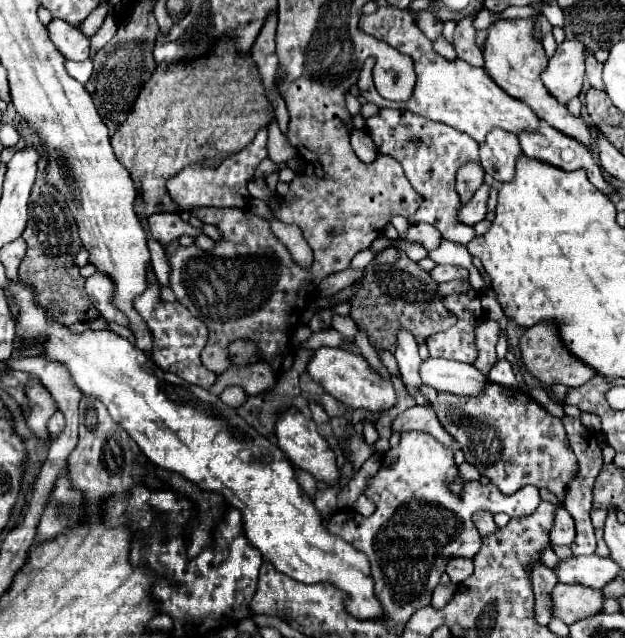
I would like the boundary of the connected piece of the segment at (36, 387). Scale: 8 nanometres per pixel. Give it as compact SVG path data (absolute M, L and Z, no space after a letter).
M31 381L25 387L25 395L29 399L29 413L27 413L27 425L31 429L31 433L41 439L41 441L49 441L49 433L47 433L47 421L49 417L59 409L57 401L51 397L51 393L39 383L39 381Z

